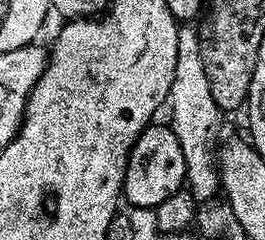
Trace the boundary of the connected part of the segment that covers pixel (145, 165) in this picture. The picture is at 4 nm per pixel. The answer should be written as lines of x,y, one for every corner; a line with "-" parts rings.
154,121
139,133
129,154
125,170
123,199
133,207
157,208
167,197
186,186
186,168
183,148
178,137
169,125

